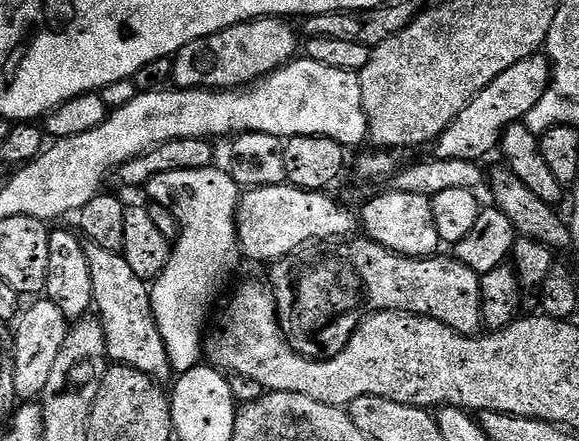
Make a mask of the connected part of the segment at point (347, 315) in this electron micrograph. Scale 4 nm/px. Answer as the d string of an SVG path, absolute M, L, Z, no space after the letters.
M360 239L348 243L313 243L302 247L282 261L272 262L268 288L277 305L281 332L295 352L304 357L334 357L351 339L353 332L373 313L414 313L416 317L433 317L465 337L482 332L481 278L471 267L463 267L452 256L404 257L387 251L374 241Z

